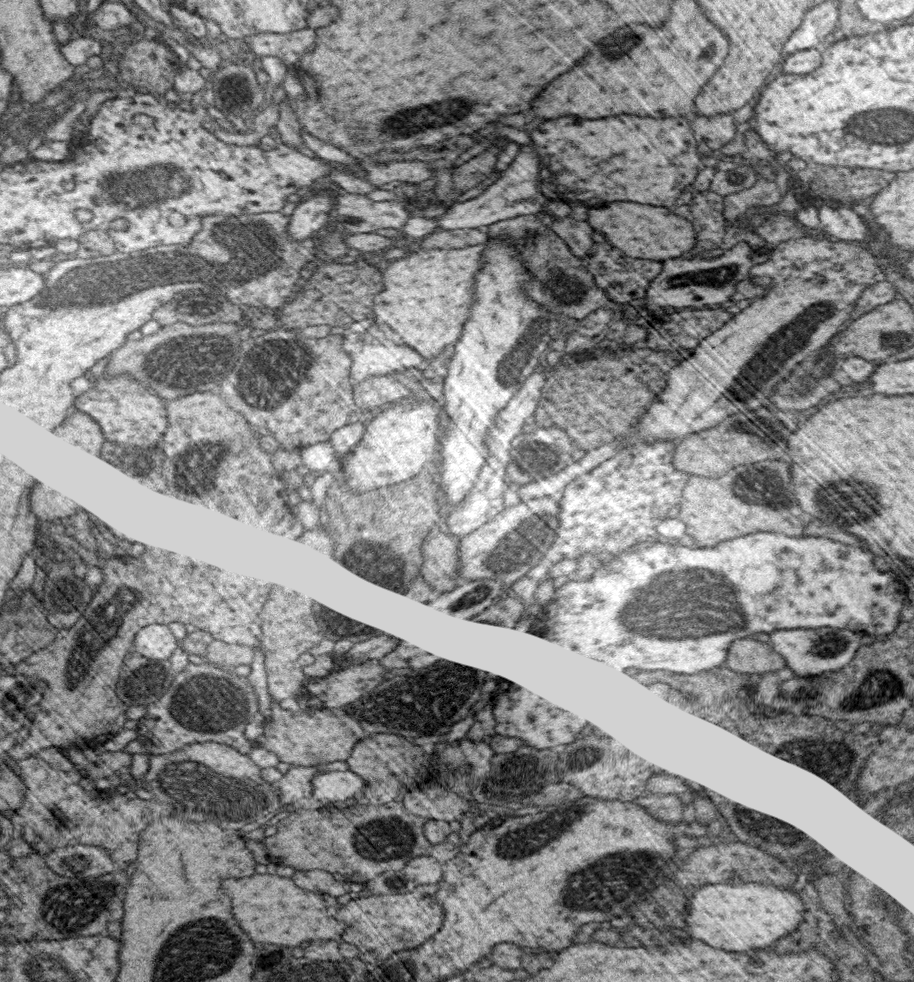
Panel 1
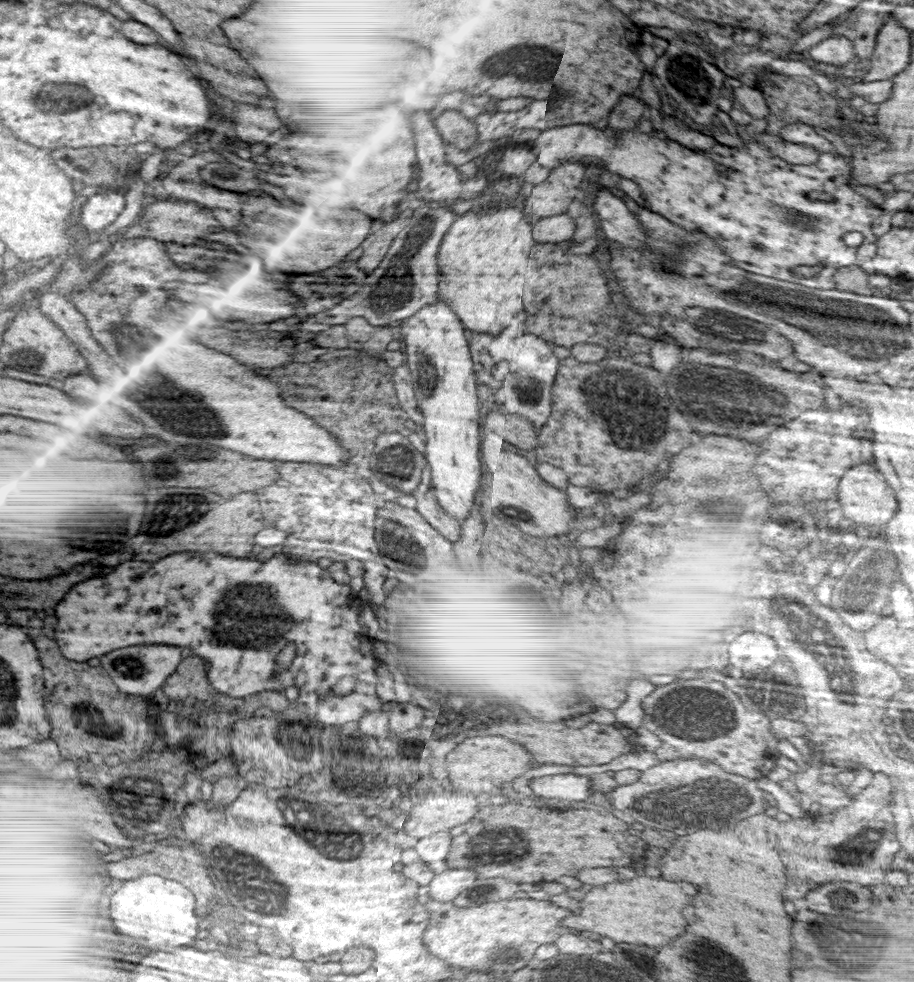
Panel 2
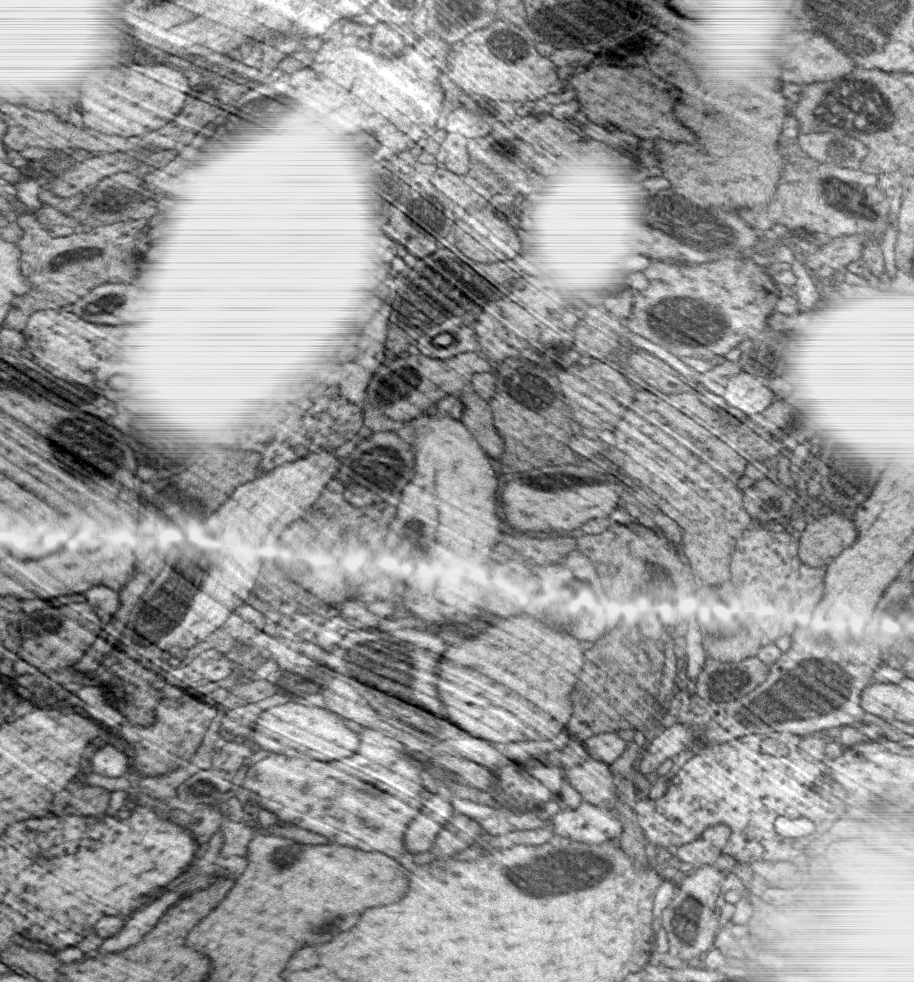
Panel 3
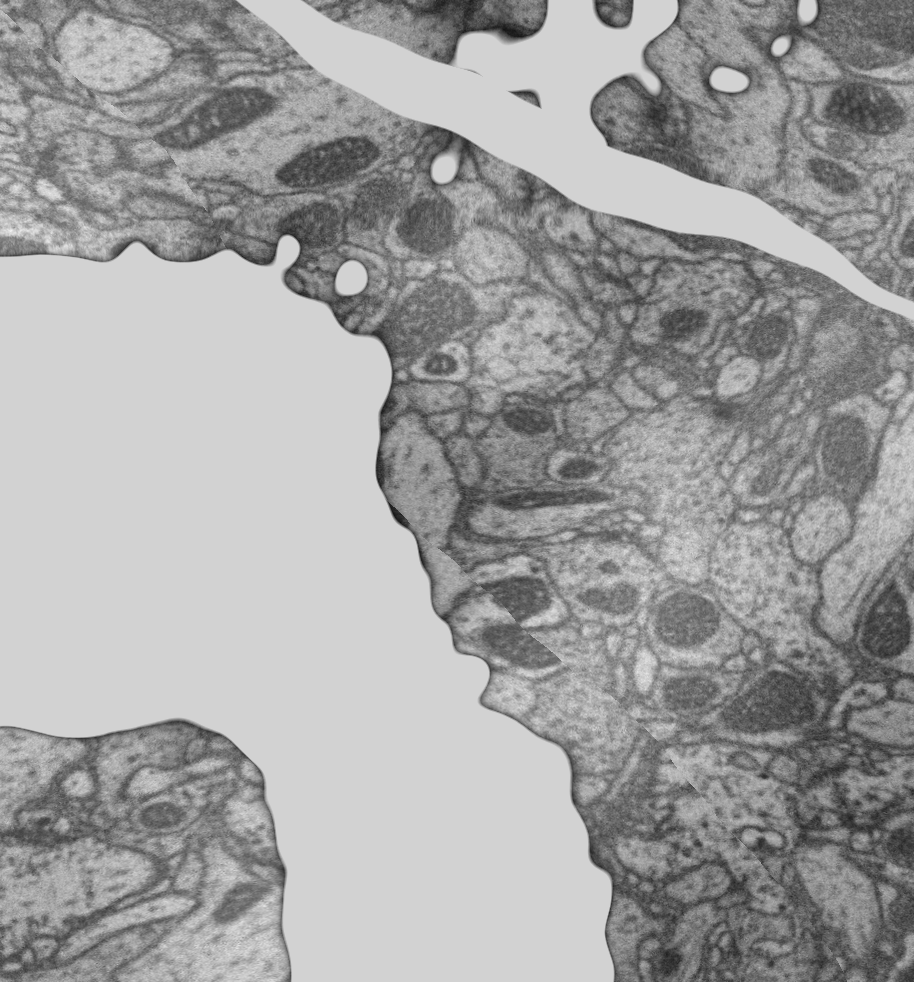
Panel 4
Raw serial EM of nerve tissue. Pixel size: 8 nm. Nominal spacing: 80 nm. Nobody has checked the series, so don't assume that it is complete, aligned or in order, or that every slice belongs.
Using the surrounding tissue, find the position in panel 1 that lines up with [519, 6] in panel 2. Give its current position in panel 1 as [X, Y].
[409, 72]

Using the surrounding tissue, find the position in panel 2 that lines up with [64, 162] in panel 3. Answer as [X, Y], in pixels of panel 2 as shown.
[95, 848]

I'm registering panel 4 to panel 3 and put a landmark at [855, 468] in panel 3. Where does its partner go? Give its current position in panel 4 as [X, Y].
[848, 434]

